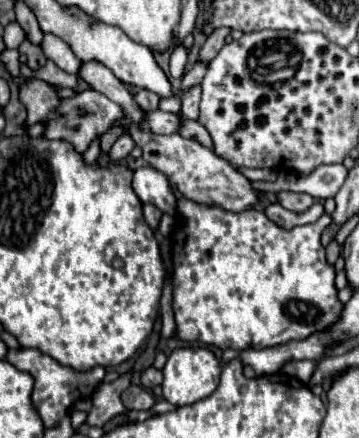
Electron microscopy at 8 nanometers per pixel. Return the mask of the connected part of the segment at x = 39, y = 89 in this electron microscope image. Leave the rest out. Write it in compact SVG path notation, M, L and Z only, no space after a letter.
M34 79L26 85L20 87L20 99L28 109L28 117L24 121L24 129L30 129L34 123L52 117L54 107L58 105L58 95L54 91L54 87L50 87L48 83Z

